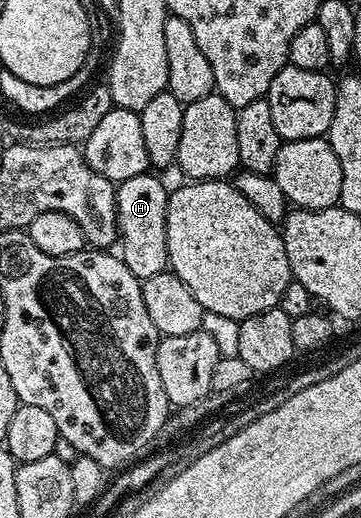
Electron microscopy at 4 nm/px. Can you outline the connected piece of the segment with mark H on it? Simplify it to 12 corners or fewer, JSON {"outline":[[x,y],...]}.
{"outline":[[118,182],[117,253],[140,279],[168,268],[166,189]]}

